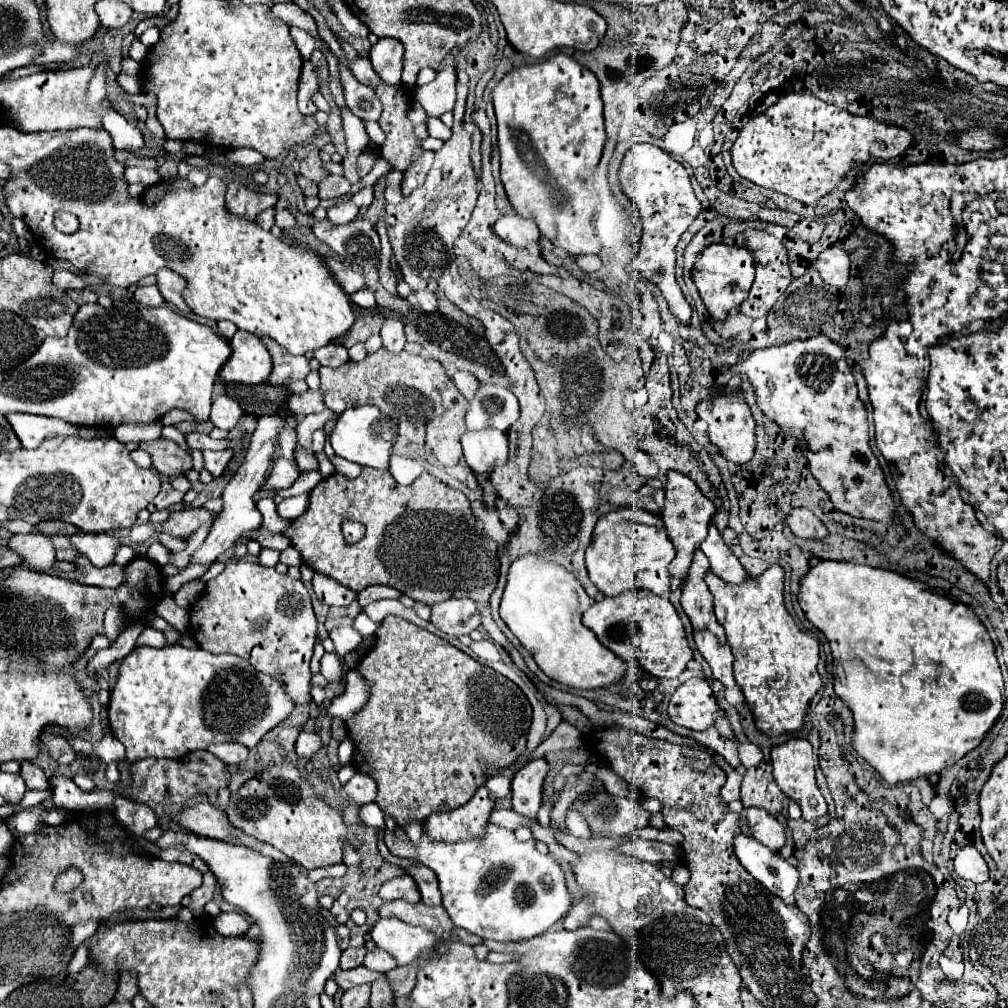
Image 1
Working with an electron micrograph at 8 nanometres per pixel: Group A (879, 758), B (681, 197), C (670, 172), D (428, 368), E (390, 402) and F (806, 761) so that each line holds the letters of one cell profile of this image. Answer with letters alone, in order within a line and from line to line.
A
B C
D E
F

